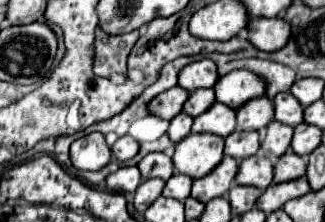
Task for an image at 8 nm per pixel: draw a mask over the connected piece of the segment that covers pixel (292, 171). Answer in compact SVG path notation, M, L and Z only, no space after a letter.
M293 151L285 153L281 161L275 163L275 179L273 183L285 183L293 179L301 179L307 173L307 157L297 157Z

